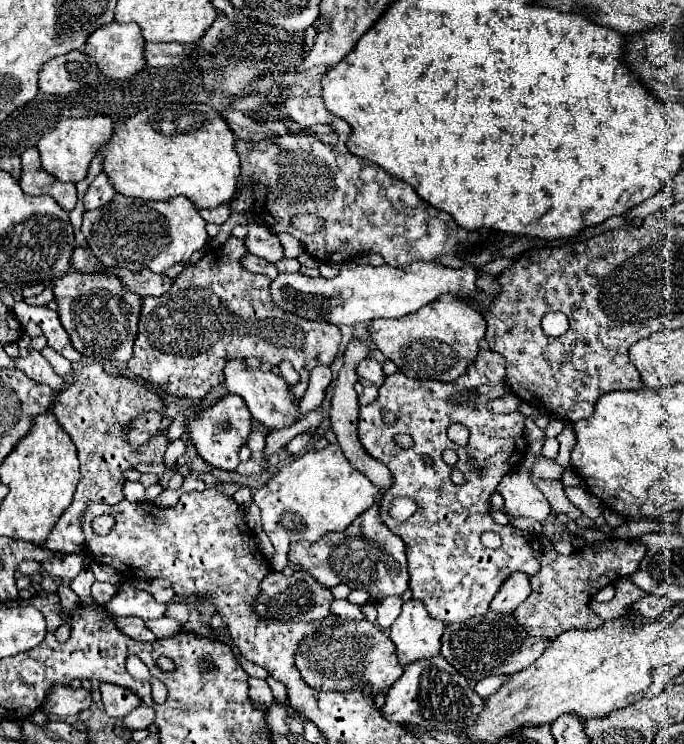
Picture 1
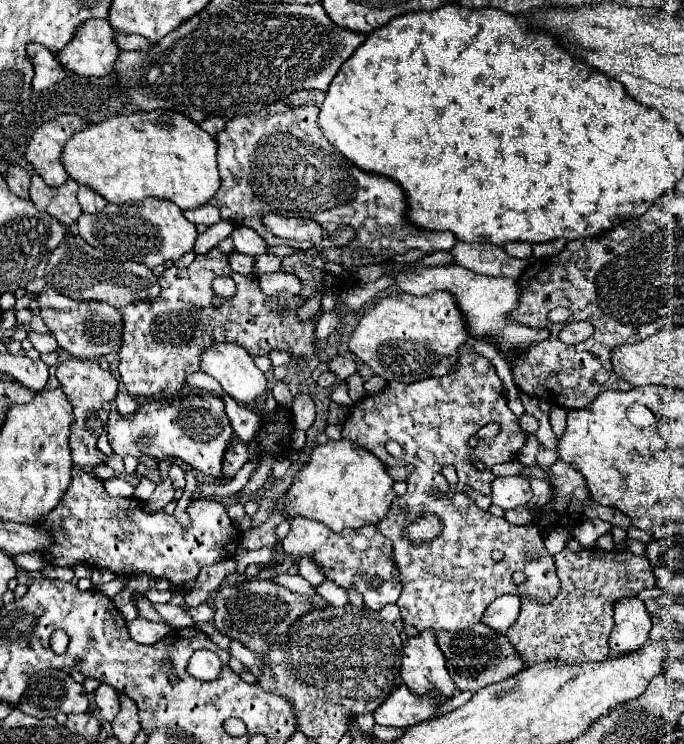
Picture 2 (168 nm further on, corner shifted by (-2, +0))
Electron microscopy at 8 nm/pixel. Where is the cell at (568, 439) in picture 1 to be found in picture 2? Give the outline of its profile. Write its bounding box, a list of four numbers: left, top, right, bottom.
[535,460,593,534]

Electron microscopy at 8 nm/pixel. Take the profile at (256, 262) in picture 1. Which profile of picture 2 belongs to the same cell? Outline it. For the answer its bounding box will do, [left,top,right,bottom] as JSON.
[229,252,255,274]

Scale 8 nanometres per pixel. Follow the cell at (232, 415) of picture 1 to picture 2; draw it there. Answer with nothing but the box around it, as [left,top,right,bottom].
[107,394,233,478]

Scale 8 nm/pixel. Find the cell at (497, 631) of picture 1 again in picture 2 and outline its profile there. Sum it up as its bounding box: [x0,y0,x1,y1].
[435,624,523,692]

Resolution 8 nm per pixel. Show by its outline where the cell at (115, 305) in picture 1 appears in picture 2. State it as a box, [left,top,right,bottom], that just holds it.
[37,286,121,360]

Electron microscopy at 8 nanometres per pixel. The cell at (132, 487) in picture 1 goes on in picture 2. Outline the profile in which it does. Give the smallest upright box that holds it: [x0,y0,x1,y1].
[101,476,135,498]

